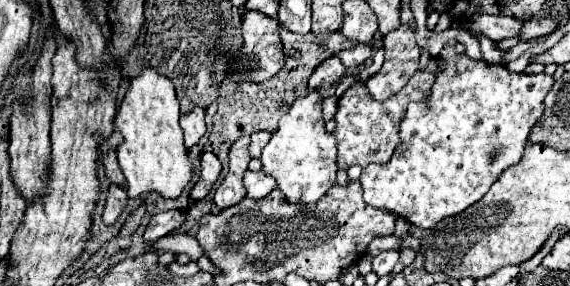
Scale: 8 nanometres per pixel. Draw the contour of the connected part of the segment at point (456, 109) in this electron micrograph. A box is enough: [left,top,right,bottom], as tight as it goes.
[359,46,553,228]

